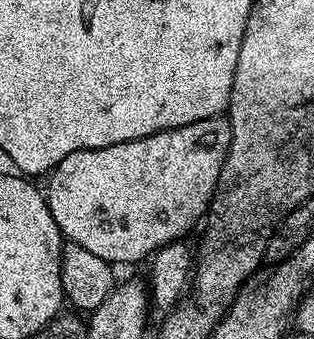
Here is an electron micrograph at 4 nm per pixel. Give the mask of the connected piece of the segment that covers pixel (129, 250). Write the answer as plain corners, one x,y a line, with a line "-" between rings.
219,115
214,118
206,118
202,122
190,122
190,126
178,126
170,130
162,130
158,134
150,134
146,138
138,138
134,142
118,142
118,146
102,146
94,150
78,150
74,154
62,158
62,162
58,162
58,166
53,168
47,177
47,180
49,180
48,188
46,187
48,209
54,218
54,222
58,222
61,236
64,237
65,241
86,246
86,250
90,250
90,254
98,254
98,258
102,258
106,263
113,266
136,264
139,260
144,259
144,261
147,261
149,257
165,248
167,244
177,243
181,238
184,238
184,235
196,223
199,225
205,219
208,209
212,206
212,195
215,194
218,186
220,168
224,165
231,137
232,128
228,125
227,119
223,115

